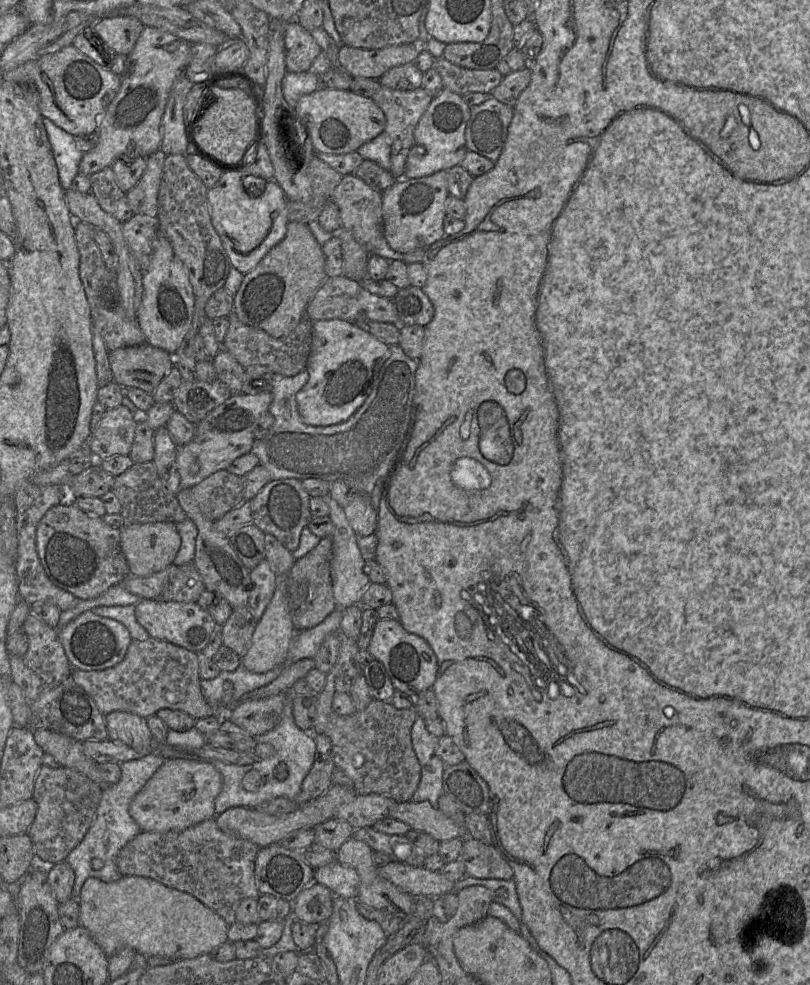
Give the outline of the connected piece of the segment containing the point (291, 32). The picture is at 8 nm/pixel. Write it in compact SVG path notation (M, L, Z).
M296 20L284 25L286 72L306 72L322 52L310 32Z

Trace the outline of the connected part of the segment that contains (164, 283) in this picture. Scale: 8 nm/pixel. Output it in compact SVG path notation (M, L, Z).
M160 233L154 241L150 266L143 274L143 297L137 320L146 344L174 354L191 327L195 296L186 267L175 255L169 240Z

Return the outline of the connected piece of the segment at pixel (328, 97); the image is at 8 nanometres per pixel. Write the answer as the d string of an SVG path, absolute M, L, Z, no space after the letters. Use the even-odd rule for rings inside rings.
M319 87L302 96L291 110L295 118L304 124L314 153L346 154L357 151L363 144L381 134L386 126L385 115L374 100L355 94L350 89Z

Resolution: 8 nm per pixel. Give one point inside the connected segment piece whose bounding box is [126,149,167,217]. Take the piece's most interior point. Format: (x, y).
(143, 198)

